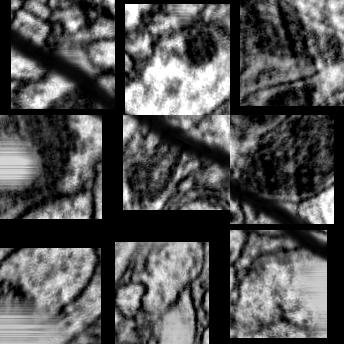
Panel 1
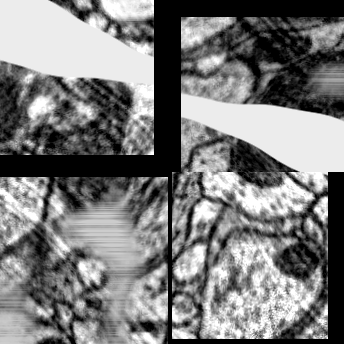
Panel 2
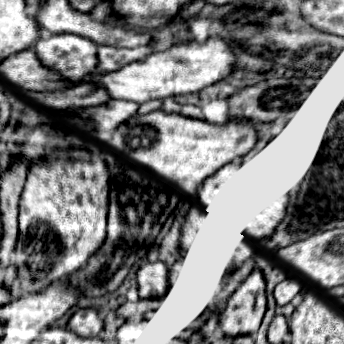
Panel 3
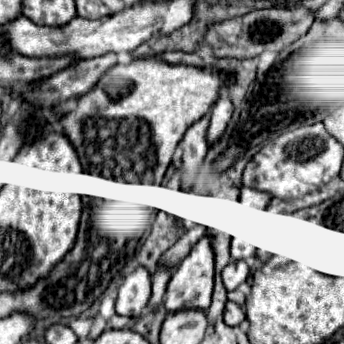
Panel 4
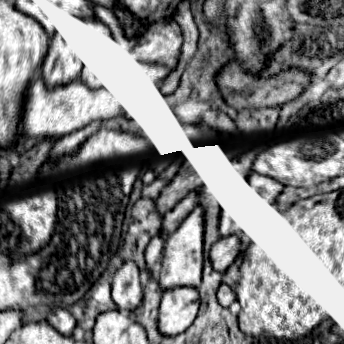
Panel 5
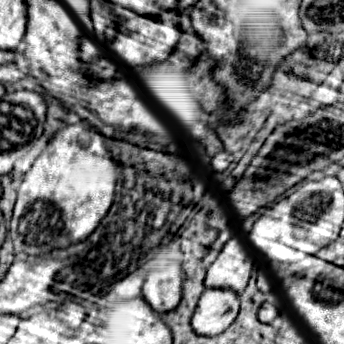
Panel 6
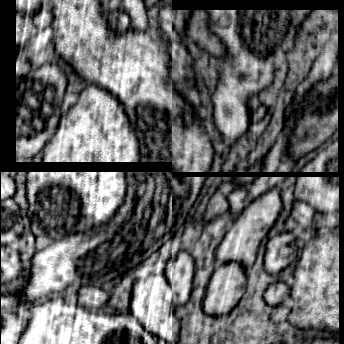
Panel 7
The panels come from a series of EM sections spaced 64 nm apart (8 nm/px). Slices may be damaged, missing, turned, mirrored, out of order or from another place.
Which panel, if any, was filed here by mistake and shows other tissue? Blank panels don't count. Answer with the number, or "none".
none

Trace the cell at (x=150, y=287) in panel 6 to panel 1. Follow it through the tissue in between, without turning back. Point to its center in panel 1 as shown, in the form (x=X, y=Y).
(x=129, y=297)

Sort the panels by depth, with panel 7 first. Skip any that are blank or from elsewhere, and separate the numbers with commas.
7, 6, 5, 4, 3, 2, 1

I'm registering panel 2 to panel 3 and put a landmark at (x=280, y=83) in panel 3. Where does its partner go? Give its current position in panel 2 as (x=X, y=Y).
(x=266, y=35)

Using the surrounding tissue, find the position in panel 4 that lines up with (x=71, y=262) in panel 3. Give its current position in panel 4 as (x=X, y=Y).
(x=42, y=276)

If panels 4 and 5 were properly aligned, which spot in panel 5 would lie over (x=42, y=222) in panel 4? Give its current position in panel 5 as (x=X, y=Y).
(x=23, y=209)

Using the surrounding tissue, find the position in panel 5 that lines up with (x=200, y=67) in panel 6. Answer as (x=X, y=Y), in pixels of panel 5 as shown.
(x=213, y=64)

